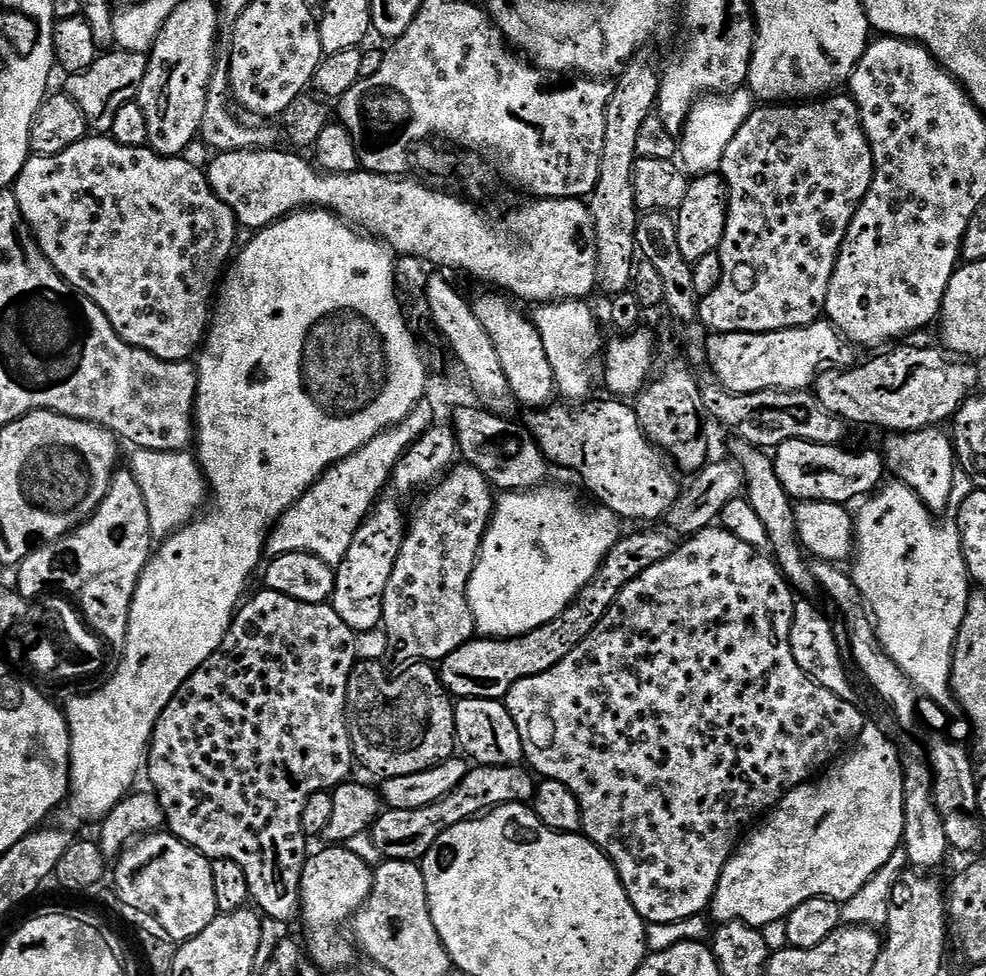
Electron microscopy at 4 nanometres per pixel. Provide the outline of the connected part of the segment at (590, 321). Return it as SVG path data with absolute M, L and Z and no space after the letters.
M562 300L555 304L541 304L531 313L530 319L546 346L546 358L554 370L556 387L565 401L584 402L589 399L592 387L598 384L598 369L602 360L600 324L592 308L584 300Z

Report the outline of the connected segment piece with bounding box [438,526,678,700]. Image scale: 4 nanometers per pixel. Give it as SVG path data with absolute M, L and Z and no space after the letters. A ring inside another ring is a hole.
M660 526L649 528L652 528L649 532L632 532L629 536L628 533L621 535L619 542L605 554L604 561L598 566L594 578L590 578L590 582L576 595L574 602L570 606L566 606L566 610L562 610L562 614L558 614L558 618L546 622L546 626L538 626L538 630L530 630L525 636L473 638L462 646L458 646L458 650L454 650L454 654L446 654L446 658L439 661L438 671L442 686L448 691L449 696L504 700L508 691L514 686L514 682L518 682L522 678L537 676L558 666L558 662L562 662L562 658L566 658L566 654L570 654L570 650L578 647L592 633L594 626L598 626L598 622L602 622L602 618L608 613L610 606L614 606L618 594L626 585L634 582L634 578L641 576L650 566L670 558L670 554L676 551L678 540L672 532Z

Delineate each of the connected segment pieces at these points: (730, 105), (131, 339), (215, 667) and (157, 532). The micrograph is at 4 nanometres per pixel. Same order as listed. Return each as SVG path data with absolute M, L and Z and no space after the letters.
M746 88L727 94L705 96L692 108L678 140L678 156L689 175L699 176L719 171L722 156L742 123L752 113L754 98Z
M89 134L84 139L74 142L74 146L66 146L62 154L29 155L26 166L22 166L22 174L18 174L14 191L20 212L24 215L24 223L28 225L29 232L36 237L42 254L67 284L74 286L79 292L86 294L86 298L95 302L98 310L106 314L110 326L114 326L114 330L127 344L170 362L191 361L197 355L214 311L214 297L217 295L222 273L238 248L236 215L218 198L218 194L214 194L201 165L199 168L198 165L191 164L184 156L159 156L154 149L147 146L122 146L108 134Z
M267 590L251 600L245 599L241 603L232 625L228 627L226 638L222 646L174 694L174 698L162 710L158 722L152 731L152 743L148 745L146 757L146 773L151 791L164 811L164 822L167 831L186 842L194 850L198 850L209 860L229 860L238 862L246 870L246 882L250 886L250 900L265 917L277 920L280 924L288 924L297 915L301 915L300 907L300 879L304 873L304 863L310 855L309 837L302 830L302 810L306 802L314 794L326 792L345 783L354 768L354 753L352 739L348 733L348 683L352 668L358 663L356 658L357 633L352 631L342 618L333 610L331 603L311 604L302 602L286 594Z
M138 448L131 454L133 456L130 471L138 482L138 490L142 490L142 498L146 502L152 539L163 542L173 532L196 519L210 496L208 482L204 479L204 471L200 468L199 460L191 451L155 452Z

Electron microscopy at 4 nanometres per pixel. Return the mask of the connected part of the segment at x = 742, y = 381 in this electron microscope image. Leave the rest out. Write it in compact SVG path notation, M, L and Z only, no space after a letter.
M821 318L810 326L778 330L777 332L717 332L706 340L706 364L712 367L715 383L721 384L727 392L754 394L762 390L786 390L802 392L811 389L825 366L848 366L853 363L853 345L847 343L836 327Z

